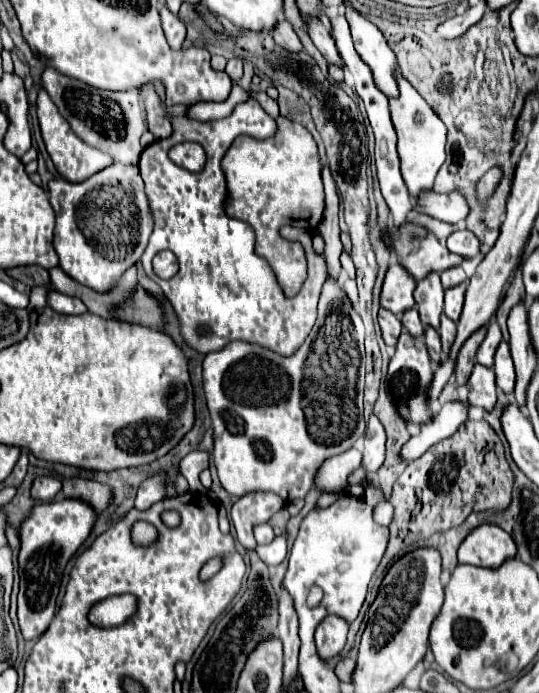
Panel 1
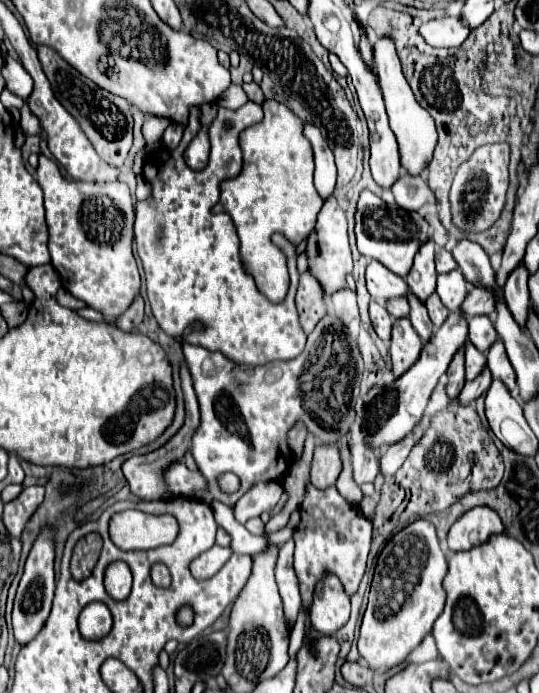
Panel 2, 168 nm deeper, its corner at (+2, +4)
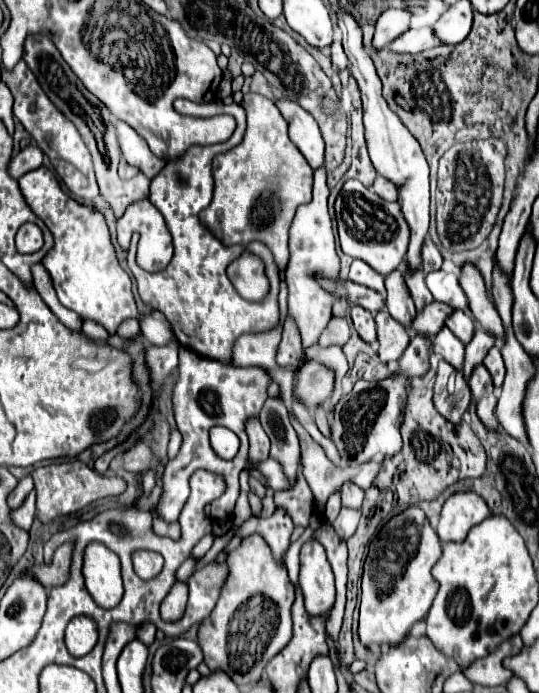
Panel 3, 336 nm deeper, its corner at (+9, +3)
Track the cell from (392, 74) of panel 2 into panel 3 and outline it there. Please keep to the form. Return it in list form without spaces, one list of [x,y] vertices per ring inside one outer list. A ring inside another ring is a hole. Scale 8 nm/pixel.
[[[388,8],[382,12],[382,16],[376,22],[376,32],[372,38],[372,46],[376,50],[382,50],[384,46],[392,44],[394,38],[398,38],[410,22],[410,14],[404,8]]]

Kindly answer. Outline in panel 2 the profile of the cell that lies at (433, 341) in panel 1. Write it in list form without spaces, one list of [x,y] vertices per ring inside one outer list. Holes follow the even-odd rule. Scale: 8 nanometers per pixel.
[[[407,293],[407,301],[409,301],[409,307],[411,307],[409,321],[411,321],[413,329],[419,333],[421,341],[425,343],[433,335],[433,323],[429,321],[429,315],[425,313],[425,305],[417,297],[413,297],[413,293]]]

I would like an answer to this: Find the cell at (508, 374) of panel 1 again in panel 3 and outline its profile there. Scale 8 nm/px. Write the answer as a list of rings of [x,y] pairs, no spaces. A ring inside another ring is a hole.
[[[492,346],[492,348],[490,348],[490,352],[488,352],[486,358],[484,358],[484,366],[486,366],[488,372],[492,374],[494,386],[500,388],[502,382],[504,382],[504,376],[506,376],[506,368],[504,368],[504,360],[502,360],[502,354],[500,354],[498,346]]]

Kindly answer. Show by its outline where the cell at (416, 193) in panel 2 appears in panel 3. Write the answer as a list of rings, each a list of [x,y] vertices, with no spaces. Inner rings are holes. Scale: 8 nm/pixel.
[[[382,176],[376,178],[376,182],[374,182],[374,192],[376,192],[380,198],[388,200],[388,202],[396,202],[396,200],[398,200],[398,186],[396,186],[394,182],[382,178]]]

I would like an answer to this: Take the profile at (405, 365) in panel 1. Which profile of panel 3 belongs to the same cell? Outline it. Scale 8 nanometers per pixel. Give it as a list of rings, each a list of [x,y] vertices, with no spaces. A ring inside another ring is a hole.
[[[380,310],[376,314],[376,330],[378,330],[378,342],[380,342],[380,348],[378,348],[380,360],[384,364],[398,360],[404,354],[406,346],[410,344],[406,328],[400,322],[396,322],[388,314],[388,310]]]

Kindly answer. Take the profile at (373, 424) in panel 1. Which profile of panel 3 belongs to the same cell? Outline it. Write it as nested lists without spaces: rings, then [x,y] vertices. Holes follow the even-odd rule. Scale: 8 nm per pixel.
[[[344,482],[342,488],[342,506],[348,506],[348,508],[360,508],[362,500],[364,500],[364,490],[352,482]]]

